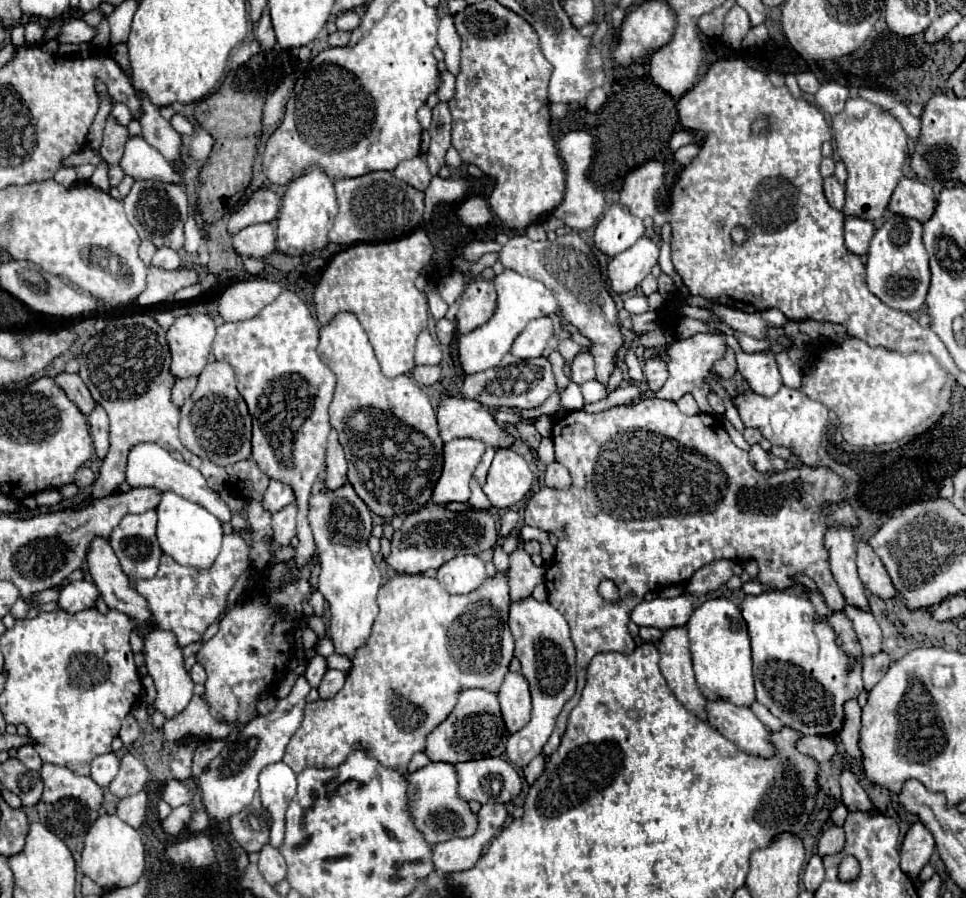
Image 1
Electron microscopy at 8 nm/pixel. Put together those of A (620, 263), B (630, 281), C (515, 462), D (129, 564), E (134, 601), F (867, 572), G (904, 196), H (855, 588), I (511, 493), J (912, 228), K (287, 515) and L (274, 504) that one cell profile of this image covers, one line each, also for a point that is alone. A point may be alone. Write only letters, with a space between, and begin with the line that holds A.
A B
C I
D
E
F
G
H
J
K
L

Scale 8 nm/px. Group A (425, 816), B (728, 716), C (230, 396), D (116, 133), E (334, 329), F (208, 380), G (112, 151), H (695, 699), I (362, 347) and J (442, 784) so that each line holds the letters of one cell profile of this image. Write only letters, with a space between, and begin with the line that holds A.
A J
B
C F
D G
E I
H

